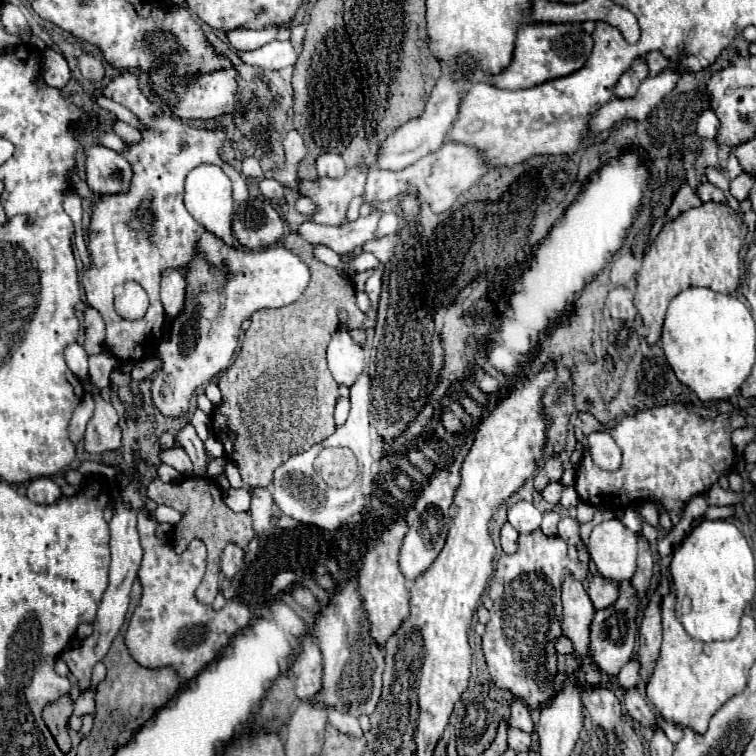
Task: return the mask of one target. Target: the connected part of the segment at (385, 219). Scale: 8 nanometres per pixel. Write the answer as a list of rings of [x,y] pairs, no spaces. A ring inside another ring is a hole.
[[[384,213],[380,219],[380,225],[378,225],[378,237],[388,235],[396,229],[398,229],[398,215],[396,213]]]

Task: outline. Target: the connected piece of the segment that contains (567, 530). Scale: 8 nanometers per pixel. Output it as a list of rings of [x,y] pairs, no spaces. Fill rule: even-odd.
[[[564,517],[560,523],[558,523],[558,535],[568,543],[568,545],[576,545],[580,541],[580,535],[578,535],[578,521],[570,519],[570,517]]]

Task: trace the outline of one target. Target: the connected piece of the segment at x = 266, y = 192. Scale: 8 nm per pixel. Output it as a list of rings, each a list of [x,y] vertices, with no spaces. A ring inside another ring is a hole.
[[[264,179],[260,183],[260,191],[262,191],[262,195],[266,199],[274,201],[276,205],[284,205],[286,203],[286,199],[284,199],[284,187],[278,181],[274,181],[274,179]]]

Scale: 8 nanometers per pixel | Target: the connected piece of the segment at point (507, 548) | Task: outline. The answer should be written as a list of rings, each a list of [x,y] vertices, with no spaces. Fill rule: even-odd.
[[[504,523],[502,531],[500,531],[500,545],[504,549],[504,553],[514,553],[518,549],[518,531],[510,525],[510,523]]]

